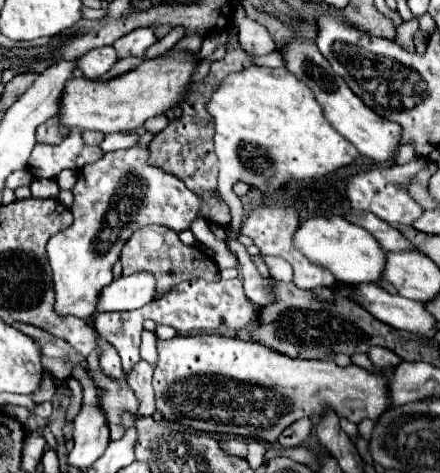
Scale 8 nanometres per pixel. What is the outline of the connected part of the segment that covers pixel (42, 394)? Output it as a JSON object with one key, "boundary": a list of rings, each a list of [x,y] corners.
{"boundary":[[[45,372],[45,376],[41,378],[39,388],[31,394],[31,398],[33,398],[33,400],[43,400],[43,402],[45,402],[45,400],[51,400],[51,398],[55,396],[55,392],[57,392],[57,386],[55,386],[51,374]]]}

